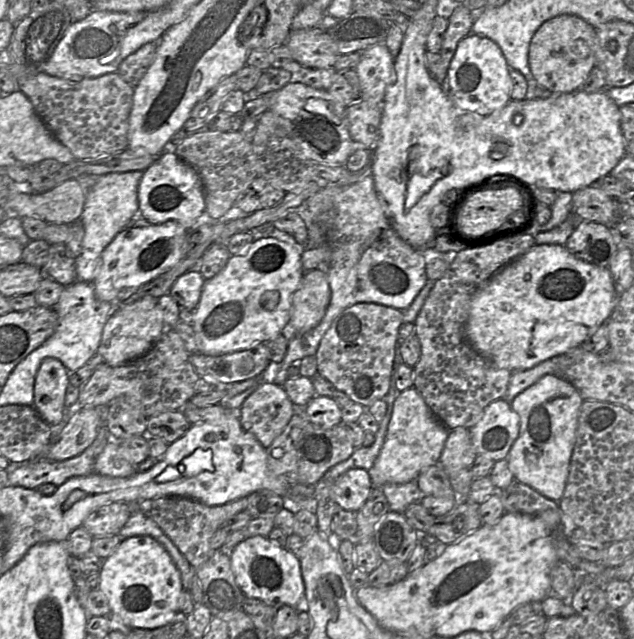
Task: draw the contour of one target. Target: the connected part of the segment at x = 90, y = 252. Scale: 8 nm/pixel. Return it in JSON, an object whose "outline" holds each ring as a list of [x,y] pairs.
{"outline":[[[143,171],[88,174],[76,178],[84,190],[85,204],[80,217],[85,234],[82,252],[76,258],[77,281],[94,282],[101,266],[102,253],[115,236],[125,229],[128,221],[139,211],[138,186]]]}

